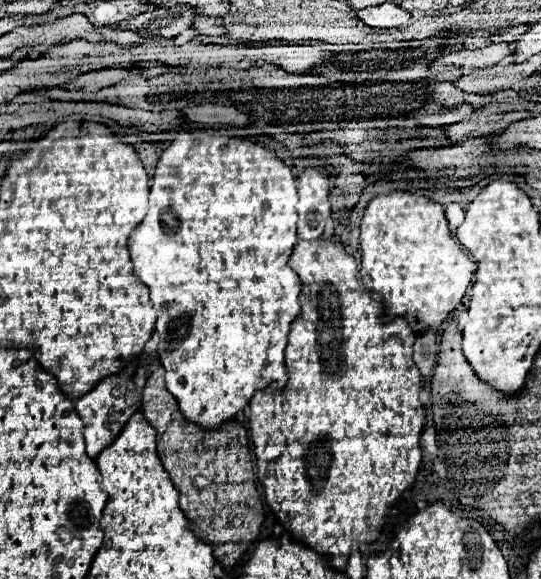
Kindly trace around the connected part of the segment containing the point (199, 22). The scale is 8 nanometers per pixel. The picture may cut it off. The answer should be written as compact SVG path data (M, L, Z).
M197 16L191 24L197 34L201 36L221 36L225 34L225 26L223 26L223 18L207 18L207 16Z

